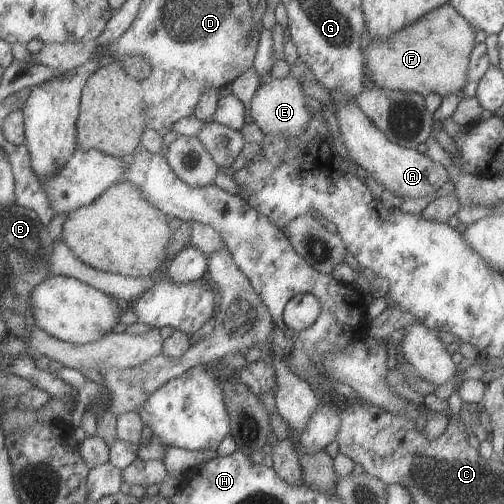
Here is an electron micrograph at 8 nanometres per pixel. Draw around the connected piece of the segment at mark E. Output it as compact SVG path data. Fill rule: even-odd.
M280 70L267 84L257 87L250 101L249 114L253 118L252 122L264 135L284 134L287 138L299 136L312 117L304 99L305 95L299 81L286 76Z

